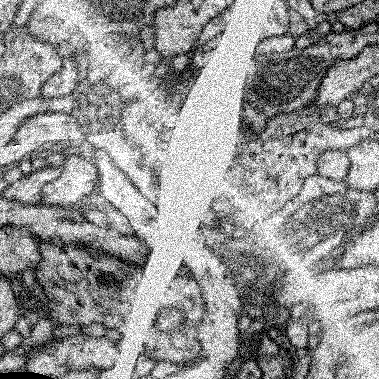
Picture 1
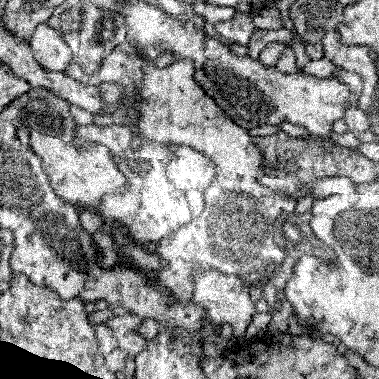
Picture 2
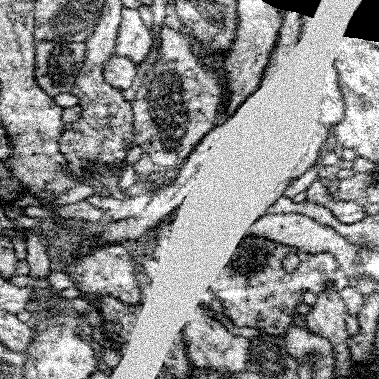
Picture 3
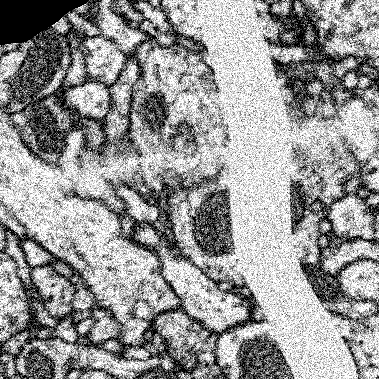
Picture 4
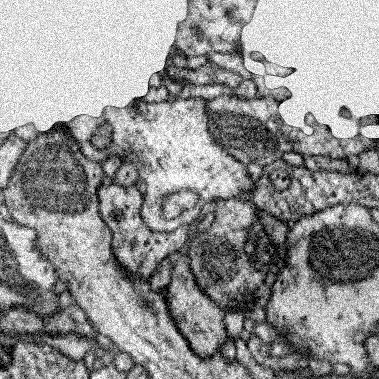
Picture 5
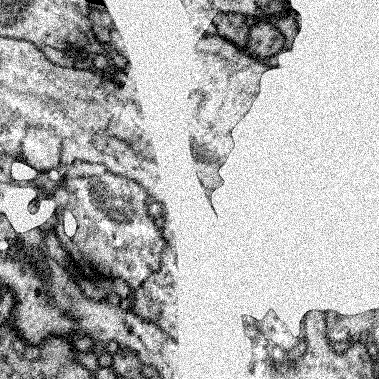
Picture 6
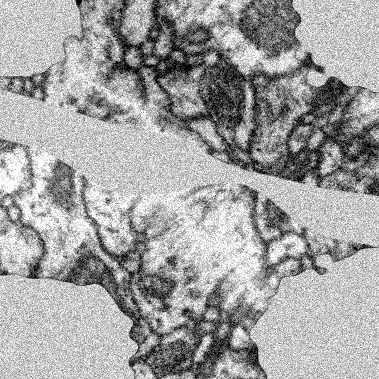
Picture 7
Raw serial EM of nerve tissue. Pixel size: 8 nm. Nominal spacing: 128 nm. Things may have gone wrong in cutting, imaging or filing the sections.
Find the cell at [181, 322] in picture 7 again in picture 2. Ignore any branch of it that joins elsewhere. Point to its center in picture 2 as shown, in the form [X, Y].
[173, 111]

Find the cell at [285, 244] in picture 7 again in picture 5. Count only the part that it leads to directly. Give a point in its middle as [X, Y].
[247, 90]

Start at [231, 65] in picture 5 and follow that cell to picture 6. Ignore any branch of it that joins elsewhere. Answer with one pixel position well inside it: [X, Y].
[235, 27]

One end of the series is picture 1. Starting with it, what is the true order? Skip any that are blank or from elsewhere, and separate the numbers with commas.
1, 3, 4, 6, 2, 5, 7

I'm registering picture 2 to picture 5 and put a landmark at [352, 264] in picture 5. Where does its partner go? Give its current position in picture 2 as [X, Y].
[370, 245]

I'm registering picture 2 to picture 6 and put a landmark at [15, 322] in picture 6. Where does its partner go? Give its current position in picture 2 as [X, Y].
[31, 263]

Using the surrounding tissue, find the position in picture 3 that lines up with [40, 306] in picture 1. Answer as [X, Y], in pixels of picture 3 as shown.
[288, 361]

